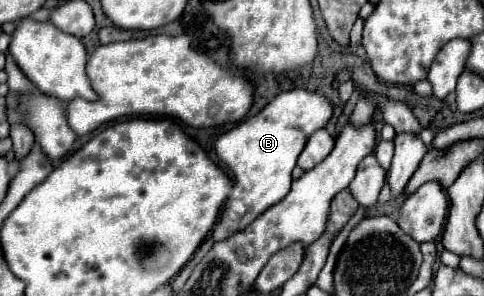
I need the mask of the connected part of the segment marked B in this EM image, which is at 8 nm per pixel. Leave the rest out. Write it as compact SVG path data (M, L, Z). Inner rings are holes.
M291 89L279 93L261 113L241 121L231 131L219 135L215 141L215 153L219 161L233 173L235 185L223 207L223 213L213 229L213 239L221 241L235 231L245 229L265 209L281 201L291 189L291 171L297 165L297 157L313 131L327 125L333 107L327 97L305 89Z

